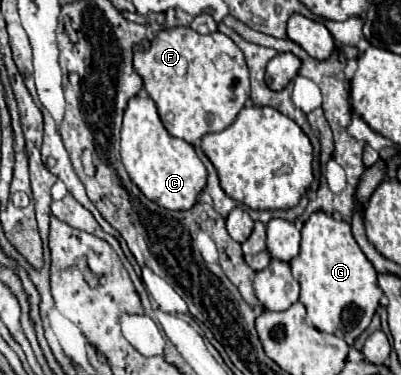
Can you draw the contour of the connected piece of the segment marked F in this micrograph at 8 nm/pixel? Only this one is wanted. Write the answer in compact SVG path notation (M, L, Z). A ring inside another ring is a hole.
M187 26L163 28L153 40L145 40L133 48L133 68L143 80L145 92L157 104L159 116L167 132L189 144L203 138L209 132L225 130L249 98L249 70L243 52L237 44L221 32L199 34Z

